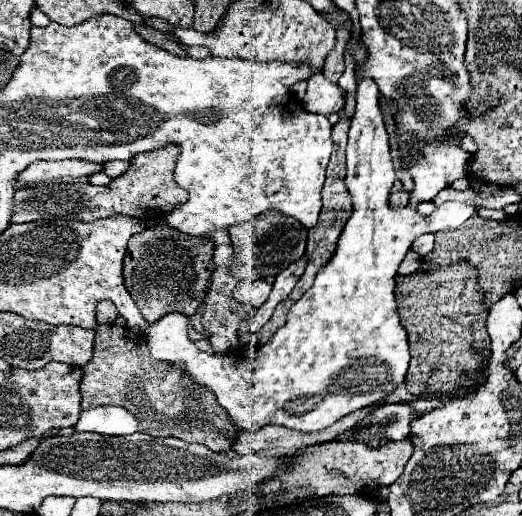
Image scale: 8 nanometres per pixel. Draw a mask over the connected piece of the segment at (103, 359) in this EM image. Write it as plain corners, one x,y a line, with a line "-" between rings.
100,324
96,328
94,356
82,366
82,410
100,404
124,406
138,418
140,432
144,434
198,442
212,452
232,450
240,430
230,422
230,416
218,406
218,400
210,390
198,388
182,370
174,370
172,364
152,360
142,334
116,324

